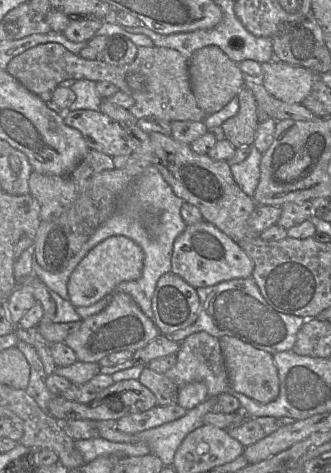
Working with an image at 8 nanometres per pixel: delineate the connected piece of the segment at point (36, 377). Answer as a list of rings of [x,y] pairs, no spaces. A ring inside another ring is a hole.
[[[18,340],[16,347],[25,355],[30,365],[30,379],[25,390],[28,395],[35,399],[38,406],[47,412],[48,403],[53,395],[46,385],[47,375],[43,363],[32,345],[22,340]]]

